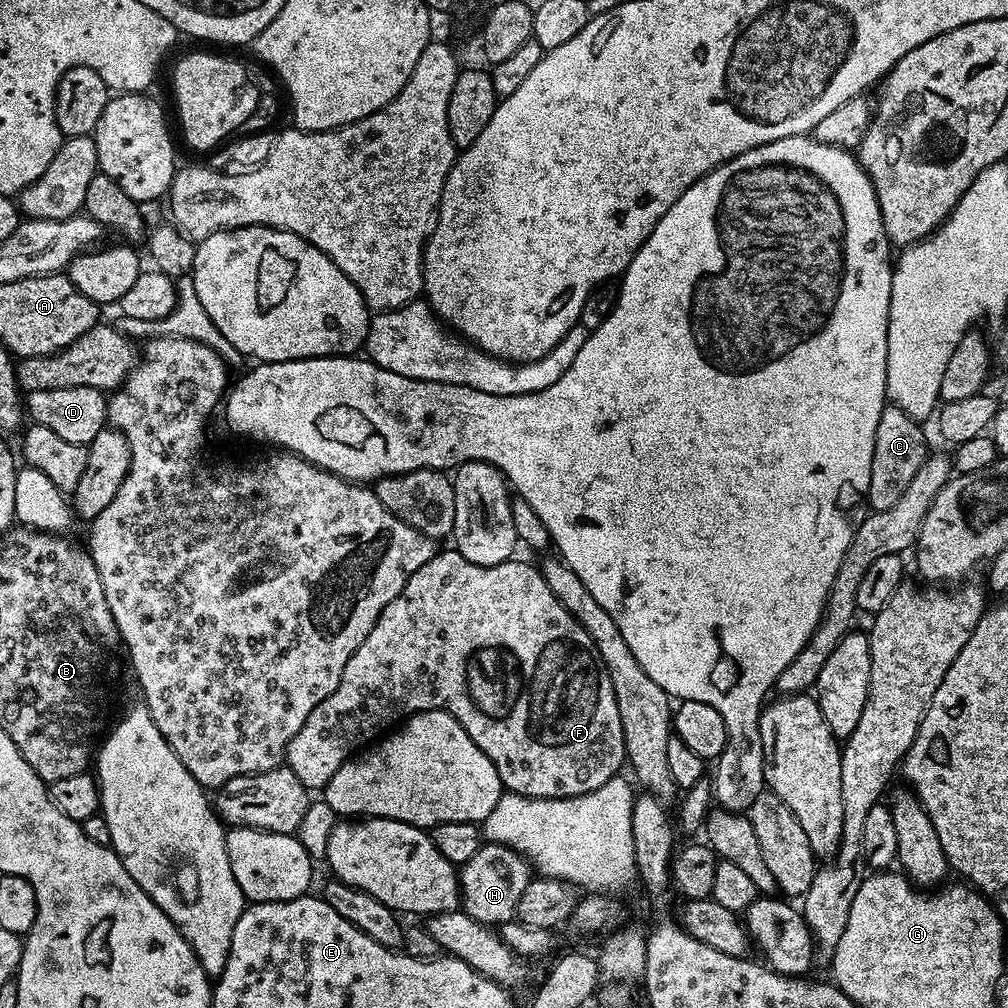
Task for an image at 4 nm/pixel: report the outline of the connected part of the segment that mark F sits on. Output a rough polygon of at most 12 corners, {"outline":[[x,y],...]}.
{"outline":[[437,551],[286,753],[309,790],[444,709],[505,789],[626,764],[535,563]]}

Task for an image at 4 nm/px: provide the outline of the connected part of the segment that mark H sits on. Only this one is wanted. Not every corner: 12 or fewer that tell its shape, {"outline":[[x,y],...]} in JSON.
{"outline":[[485,842],[459,865],[462,911],[499,926],[516,911],[533,869]]}

